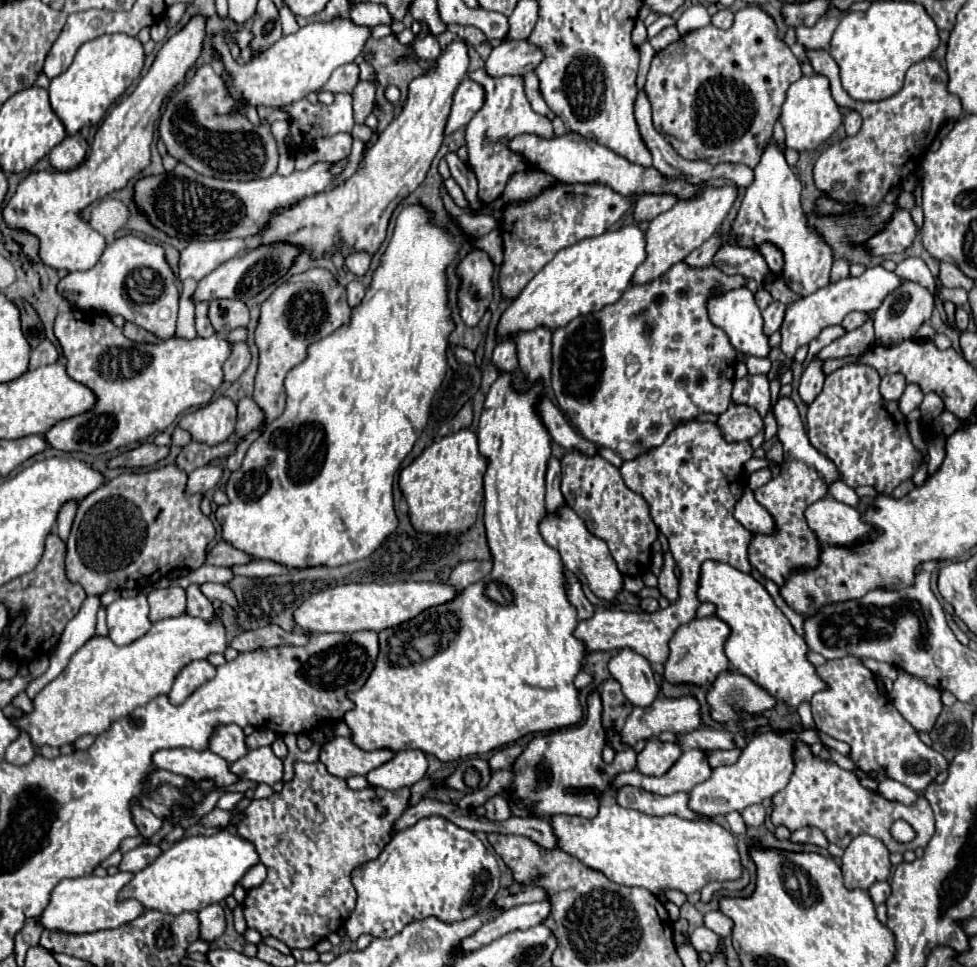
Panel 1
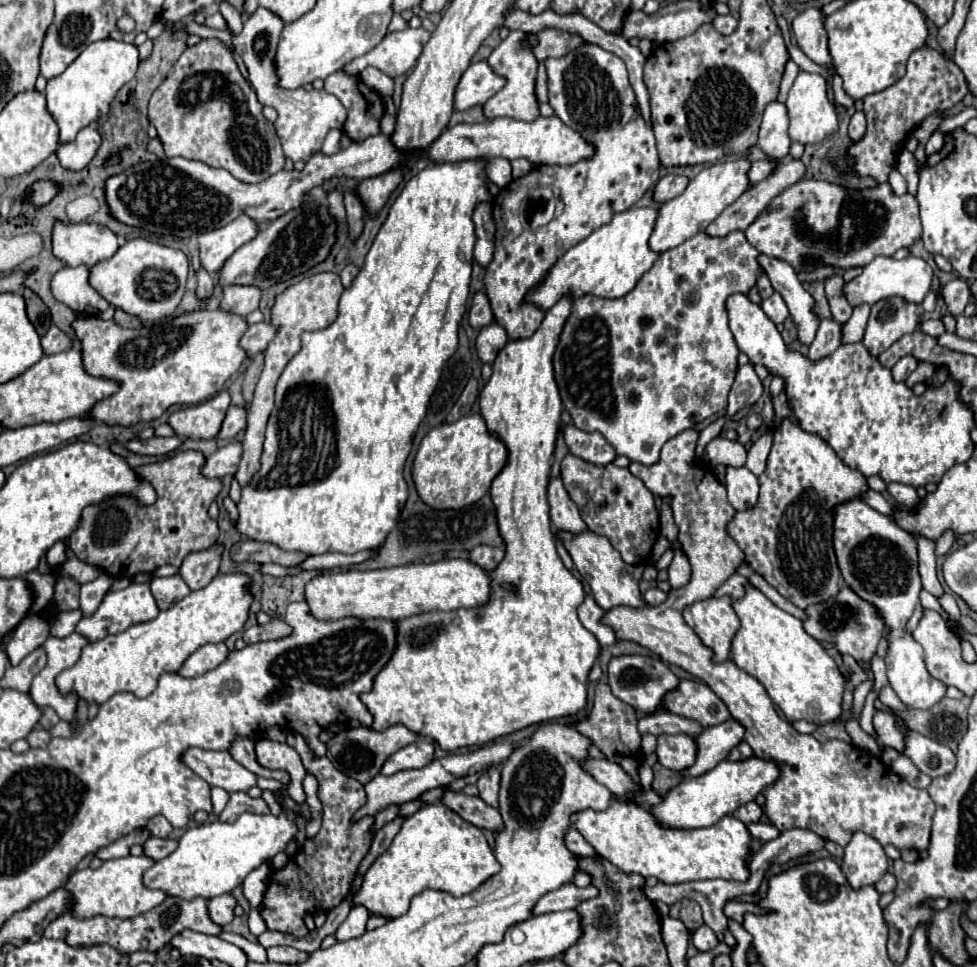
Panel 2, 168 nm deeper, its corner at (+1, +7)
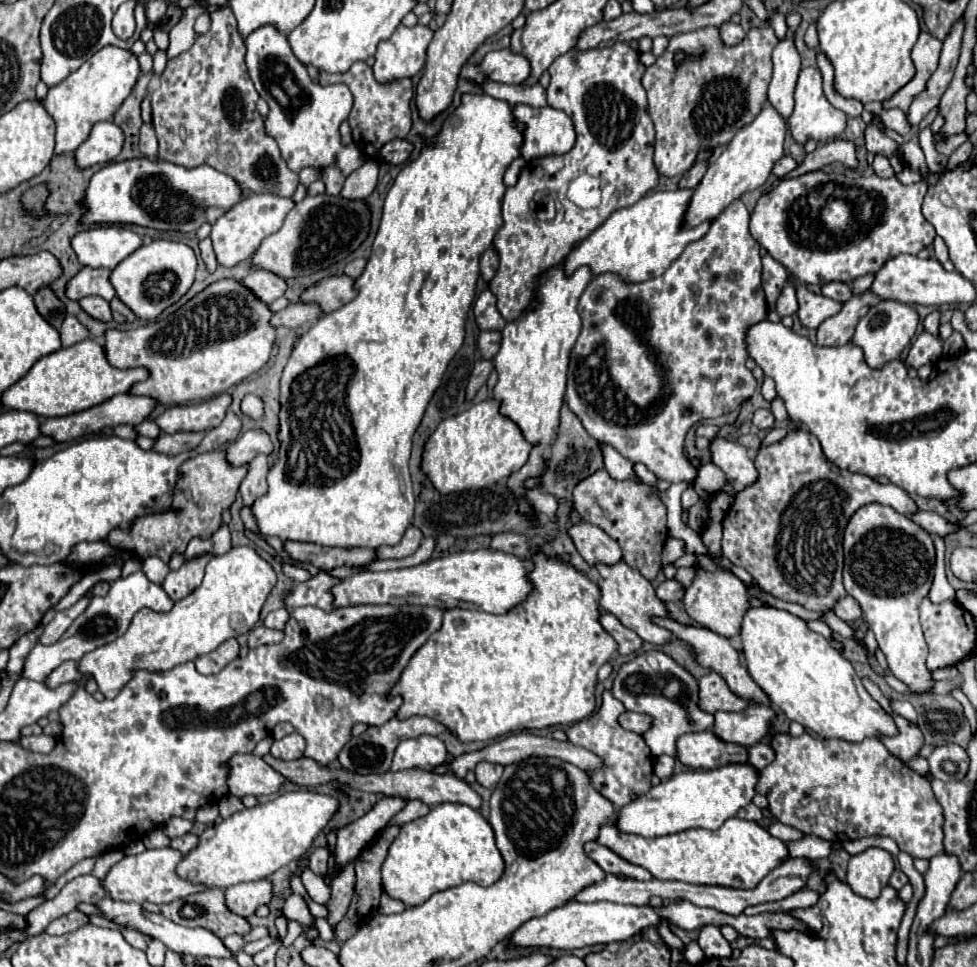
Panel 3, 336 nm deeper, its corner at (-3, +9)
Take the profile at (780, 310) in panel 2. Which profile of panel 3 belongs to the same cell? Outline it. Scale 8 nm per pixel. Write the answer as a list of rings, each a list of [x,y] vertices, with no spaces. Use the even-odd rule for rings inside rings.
[[[789,283],[789,285],[783,287],[783,291],[781,291],[779,299],[777,299],[777,313],[781,317],[785,317],[785,315],[793,315],[797,309],[799,309],[799,305],[797,305],[797,289],[795,289],[795,285]]]

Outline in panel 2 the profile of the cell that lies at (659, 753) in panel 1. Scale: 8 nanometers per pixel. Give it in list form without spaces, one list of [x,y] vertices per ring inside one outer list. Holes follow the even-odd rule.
[[[659,735],[657,737],[657,761],[673,771],[681,771],[695,761],[695,741],[689,735]]]

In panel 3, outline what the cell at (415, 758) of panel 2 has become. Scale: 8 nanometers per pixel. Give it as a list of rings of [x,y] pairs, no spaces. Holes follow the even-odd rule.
[[[419,735],[415,739],[403,739],[395,749],[391,771],[403,771],[413,767],[435,769],[447,759],[445,743],[435,735]]]

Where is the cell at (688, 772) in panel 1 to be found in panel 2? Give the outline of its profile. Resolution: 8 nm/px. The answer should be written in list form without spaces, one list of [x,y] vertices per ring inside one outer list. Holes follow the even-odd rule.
[[[729,719],[715,727],[707,727],[695,739],[695,743],[697,743],[695,763],[679,773],[683,777],[699,777],[699,775],[711,771],[719,761],[723,761],[729,755],[729,751],[735,745],[739,745],[739,741],[743,739],[743,733],[745,733],[745,729],[735,719]]]

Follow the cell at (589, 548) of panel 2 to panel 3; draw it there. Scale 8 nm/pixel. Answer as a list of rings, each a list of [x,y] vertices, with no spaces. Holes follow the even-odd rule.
[[[617,563],[617,565],[595,565],[597,571],[601,573],[599,579],[599,587],[601,587],[601,599],[599,599],[599,607],[613,613],[625,627],[633,629],[643,641],[653,643],[653,645],[665,645],[673,639],[671,631],[659,627],[653,623],[653,617],[669,617],[667,605],[655,595],[653,585],[633,567],[629,567],[627,563]]]

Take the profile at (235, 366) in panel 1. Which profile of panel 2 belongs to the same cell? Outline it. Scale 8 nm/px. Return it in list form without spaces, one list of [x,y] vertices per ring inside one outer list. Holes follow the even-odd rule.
[[[257,323],[257,325],[251,325],[247,329],[247,333],[241,337],[241,343],[247,357],[253,359],[257,353],[265,351],[265,347],[269,345],[269,341],[275,337],[275,327],[269,325],[269,323]]]

